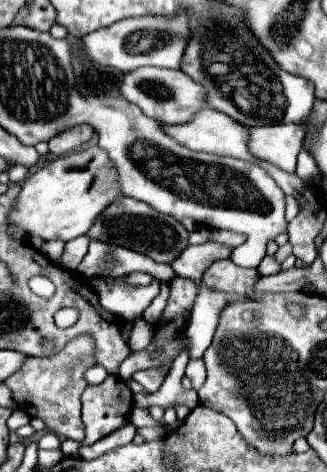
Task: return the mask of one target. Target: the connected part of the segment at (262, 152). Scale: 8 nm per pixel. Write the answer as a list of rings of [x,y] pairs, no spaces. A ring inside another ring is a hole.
[[[275,124],[249,128],[249,152],[285,172],[295,170],[297,154],[303,148],[305,128],[299,124]]]

